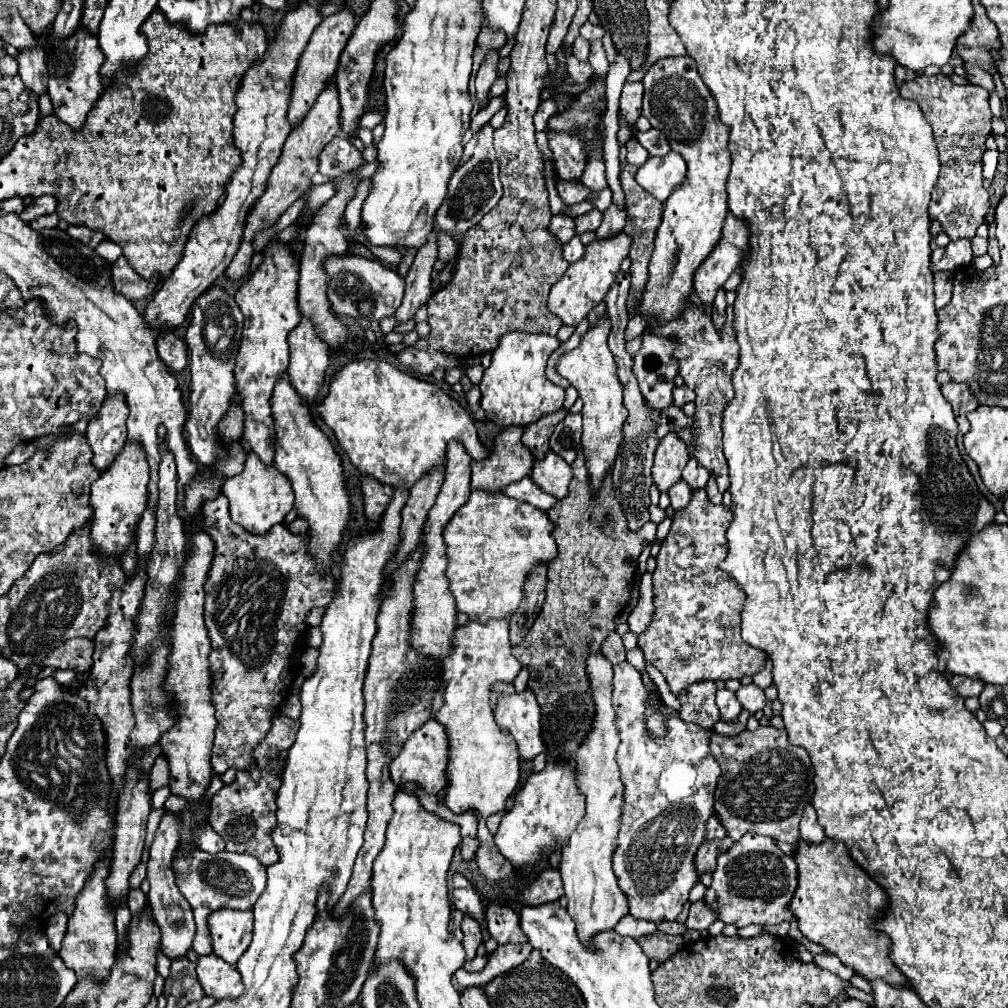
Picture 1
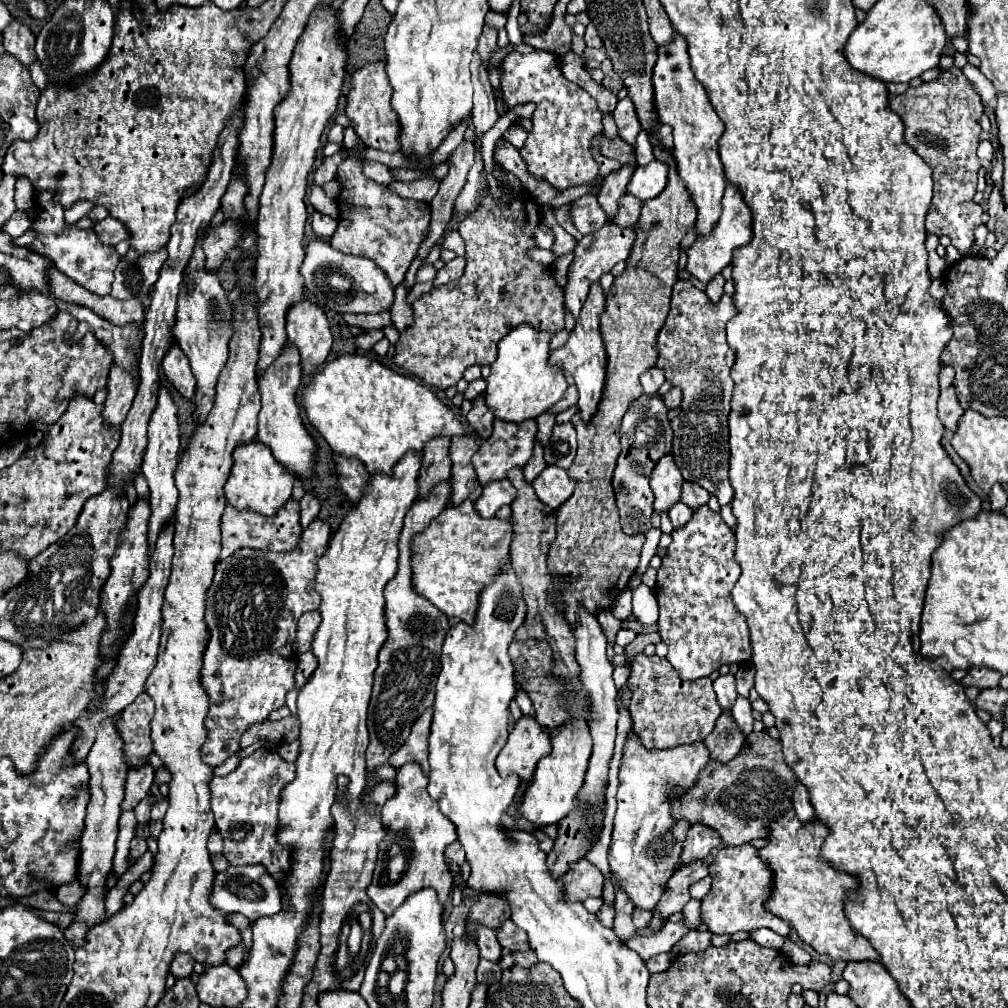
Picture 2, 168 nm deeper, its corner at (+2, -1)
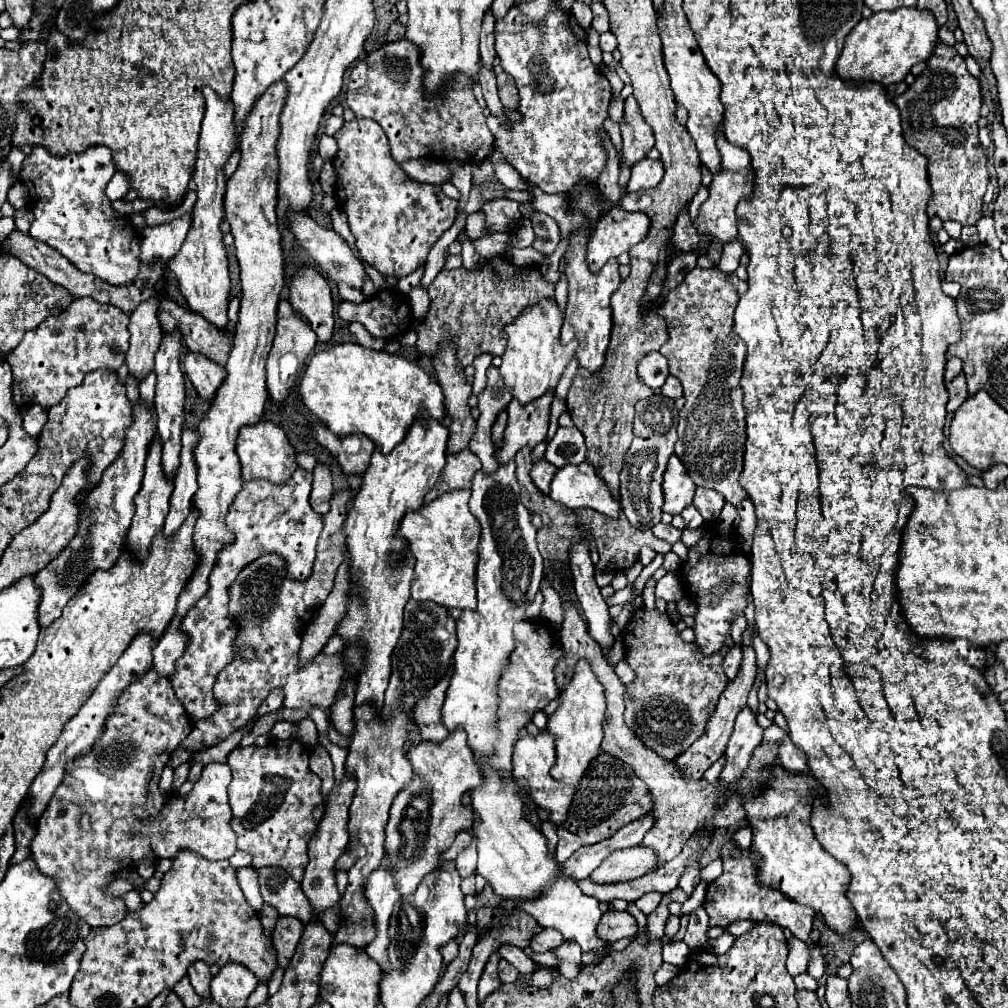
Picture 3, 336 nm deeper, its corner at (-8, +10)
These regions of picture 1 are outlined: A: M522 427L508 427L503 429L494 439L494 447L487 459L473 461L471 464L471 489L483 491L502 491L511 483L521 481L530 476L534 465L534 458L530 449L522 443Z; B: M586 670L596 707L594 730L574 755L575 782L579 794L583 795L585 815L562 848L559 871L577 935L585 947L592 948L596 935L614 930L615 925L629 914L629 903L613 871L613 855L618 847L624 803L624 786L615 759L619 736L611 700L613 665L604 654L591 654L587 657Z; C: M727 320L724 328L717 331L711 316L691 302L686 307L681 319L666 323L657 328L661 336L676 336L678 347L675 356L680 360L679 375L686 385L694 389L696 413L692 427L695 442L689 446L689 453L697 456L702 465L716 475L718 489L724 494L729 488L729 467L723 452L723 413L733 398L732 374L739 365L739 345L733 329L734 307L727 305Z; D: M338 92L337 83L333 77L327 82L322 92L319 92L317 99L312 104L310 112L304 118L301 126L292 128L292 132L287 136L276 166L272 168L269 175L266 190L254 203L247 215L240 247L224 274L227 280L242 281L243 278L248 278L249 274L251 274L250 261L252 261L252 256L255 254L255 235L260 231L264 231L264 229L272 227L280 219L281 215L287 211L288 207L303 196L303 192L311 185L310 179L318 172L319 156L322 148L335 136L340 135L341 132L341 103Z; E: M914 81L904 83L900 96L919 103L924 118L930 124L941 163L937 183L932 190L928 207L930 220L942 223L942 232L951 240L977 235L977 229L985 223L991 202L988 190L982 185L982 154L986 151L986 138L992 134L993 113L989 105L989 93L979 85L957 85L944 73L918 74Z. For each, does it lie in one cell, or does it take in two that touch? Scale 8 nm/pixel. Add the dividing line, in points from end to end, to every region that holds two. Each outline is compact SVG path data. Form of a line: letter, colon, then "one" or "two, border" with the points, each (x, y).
A: one
B: one
C: one
D: one
E: one

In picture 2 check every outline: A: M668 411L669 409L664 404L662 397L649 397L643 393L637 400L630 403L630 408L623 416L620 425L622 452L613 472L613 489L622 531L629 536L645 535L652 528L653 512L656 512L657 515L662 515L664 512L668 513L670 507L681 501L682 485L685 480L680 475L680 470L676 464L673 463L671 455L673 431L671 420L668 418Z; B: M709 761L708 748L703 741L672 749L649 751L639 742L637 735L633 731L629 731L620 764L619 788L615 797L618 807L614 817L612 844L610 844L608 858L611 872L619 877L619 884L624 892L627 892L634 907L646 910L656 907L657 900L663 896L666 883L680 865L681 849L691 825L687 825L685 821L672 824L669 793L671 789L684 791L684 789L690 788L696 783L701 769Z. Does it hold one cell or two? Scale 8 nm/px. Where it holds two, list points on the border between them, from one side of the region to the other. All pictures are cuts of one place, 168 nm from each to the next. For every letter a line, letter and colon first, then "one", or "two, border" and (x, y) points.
A: two, border (670, 454), (667, 453), (653, 467), (649, 475), (648, 485), (653, 493), (653, 511)
B: one

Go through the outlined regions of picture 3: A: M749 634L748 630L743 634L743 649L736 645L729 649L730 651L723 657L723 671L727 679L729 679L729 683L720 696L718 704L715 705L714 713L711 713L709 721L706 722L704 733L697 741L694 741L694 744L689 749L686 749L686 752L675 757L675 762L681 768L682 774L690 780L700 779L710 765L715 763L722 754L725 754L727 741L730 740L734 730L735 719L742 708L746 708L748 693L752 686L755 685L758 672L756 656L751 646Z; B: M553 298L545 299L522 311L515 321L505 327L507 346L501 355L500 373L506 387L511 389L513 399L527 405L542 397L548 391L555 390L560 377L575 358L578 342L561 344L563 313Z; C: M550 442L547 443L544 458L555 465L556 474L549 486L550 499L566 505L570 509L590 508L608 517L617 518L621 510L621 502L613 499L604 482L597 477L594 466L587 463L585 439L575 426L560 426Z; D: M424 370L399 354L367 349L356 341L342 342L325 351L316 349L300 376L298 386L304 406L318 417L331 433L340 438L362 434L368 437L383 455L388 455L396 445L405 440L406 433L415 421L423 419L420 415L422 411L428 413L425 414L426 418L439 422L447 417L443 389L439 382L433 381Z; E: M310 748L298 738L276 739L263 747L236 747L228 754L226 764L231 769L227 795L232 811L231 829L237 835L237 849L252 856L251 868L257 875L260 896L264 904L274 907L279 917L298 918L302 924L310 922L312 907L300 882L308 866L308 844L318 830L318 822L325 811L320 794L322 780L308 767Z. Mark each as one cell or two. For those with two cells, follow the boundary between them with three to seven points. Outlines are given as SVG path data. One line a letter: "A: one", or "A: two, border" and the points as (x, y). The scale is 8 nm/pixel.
A: two, border (743, 649), (739, 668), (735, 676), (729, 680)
B: one
C: two, border (584, 460), (577, 464), (569, 463), (557, 468)
D: one
E: two, border (251, 866), (273, 865), (281, 867), (299, 882)

